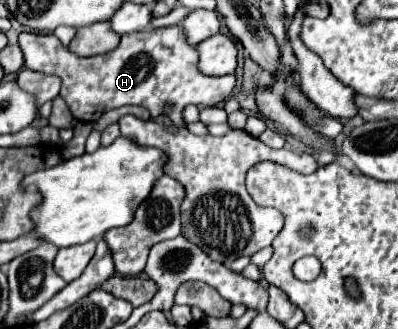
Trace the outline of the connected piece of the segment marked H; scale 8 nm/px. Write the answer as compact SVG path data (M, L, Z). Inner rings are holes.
M179 25L123 35L113 51L93 57L73 55L53 33L21 33L19 47L27 69L61 77L61 97L69 105L71 113L85 123L93 123L105 111L123 105L141 105L151 113L151 119L155 119L163 111L163 105L173 105L169 119L177 129L181 129L185 127L183 109L187 105L215 107L225 103L235 87L235 75L205 77L197 71L197 49L185 43L185 35Z

